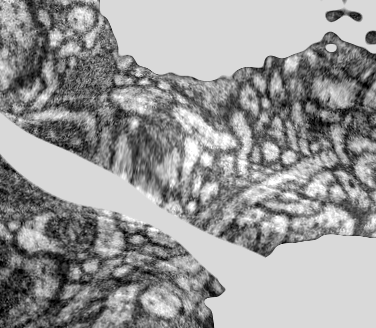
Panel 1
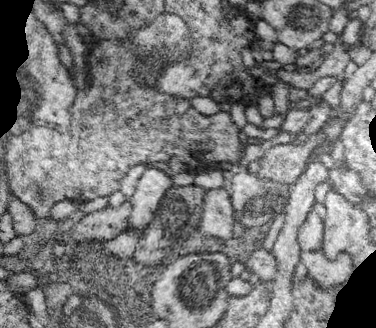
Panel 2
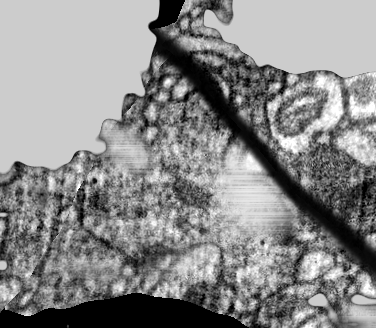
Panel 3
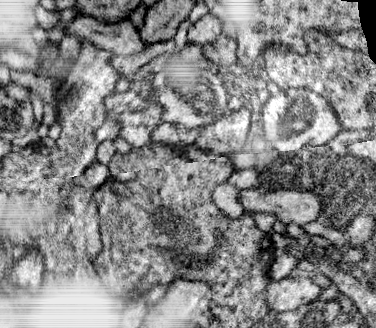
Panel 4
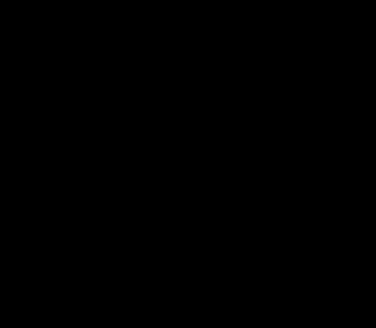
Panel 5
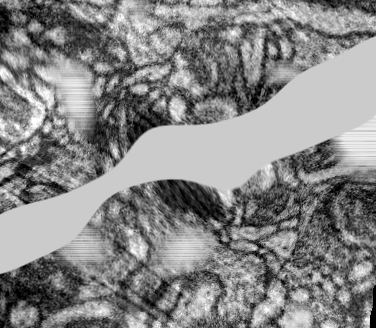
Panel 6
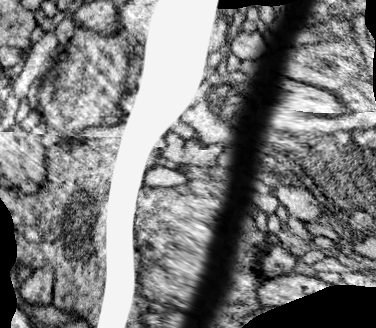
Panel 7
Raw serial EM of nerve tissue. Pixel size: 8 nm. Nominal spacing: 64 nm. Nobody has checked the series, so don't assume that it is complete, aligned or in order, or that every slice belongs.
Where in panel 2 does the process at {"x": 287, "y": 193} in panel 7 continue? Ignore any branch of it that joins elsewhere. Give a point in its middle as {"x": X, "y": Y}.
{"x": 151, "y": 187}

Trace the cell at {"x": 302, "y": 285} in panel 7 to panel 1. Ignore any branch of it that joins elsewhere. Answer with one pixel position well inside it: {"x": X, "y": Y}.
{"x": 81, "y": 17}

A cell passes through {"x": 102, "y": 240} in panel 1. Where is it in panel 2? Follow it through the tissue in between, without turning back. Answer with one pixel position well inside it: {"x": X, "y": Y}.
{"x": 262, "y": 263}

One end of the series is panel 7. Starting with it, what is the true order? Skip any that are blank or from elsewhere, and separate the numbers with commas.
7, 4, 3, 2, 6, 1

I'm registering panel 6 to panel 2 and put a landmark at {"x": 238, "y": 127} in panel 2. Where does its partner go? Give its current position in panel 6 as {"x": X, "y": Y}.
{"x": 123, "y": 99}

